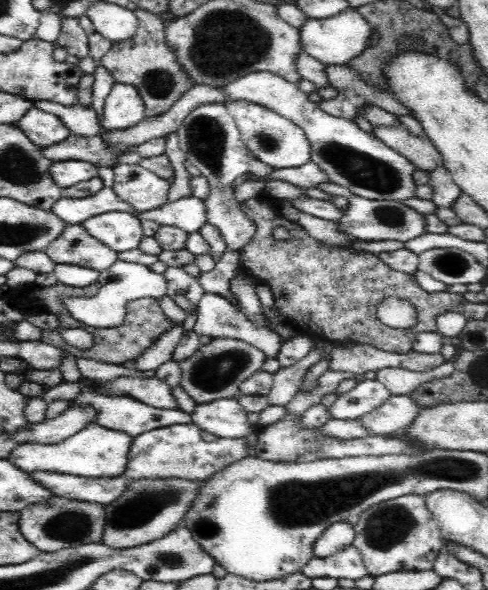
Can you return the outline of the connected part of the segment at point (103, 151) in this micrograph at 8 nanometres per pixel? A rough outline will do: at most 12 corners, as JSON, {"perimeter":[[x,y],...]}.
{"perimeter":[[69,134],[40,152],[53,162],[111,165],[110,151],[101,135]]}

